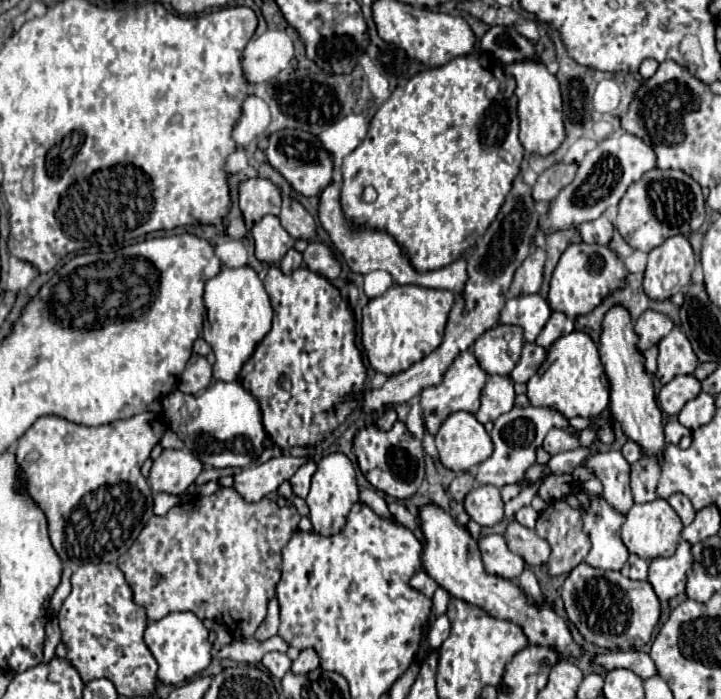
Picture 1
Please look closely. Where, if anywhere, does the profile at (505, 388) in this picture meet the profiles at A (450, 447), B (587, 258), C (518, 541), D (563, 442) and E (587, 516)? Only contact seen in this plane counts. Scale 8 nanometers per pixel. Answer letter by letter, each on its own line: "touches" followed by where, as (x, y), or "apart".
A: touches (478, 420)
B: apart
C: apart
D: apart
E: apart

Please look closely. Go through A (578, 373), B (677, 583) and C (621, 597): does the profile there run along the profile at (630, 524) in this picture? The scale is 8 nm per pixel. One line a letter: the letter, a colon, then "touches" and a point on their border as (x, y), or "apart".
A: apart
B: touches (666, 556)
C: apart

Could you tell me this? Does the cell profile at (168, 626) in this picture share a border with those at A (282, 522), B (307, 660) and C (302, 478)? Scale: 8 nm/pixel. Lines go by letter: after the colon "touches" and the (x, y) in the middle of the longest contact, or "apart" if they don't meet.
A: touches (175, 612)
B: apart
C: apart

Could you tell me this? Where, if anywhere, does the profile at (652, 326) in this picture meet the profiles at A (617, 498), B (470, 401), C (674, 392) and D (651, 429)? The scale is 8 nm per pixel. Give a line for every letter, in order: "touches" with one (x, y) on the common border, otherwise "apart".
A: apart
B: apart
C: apart
D: touches (637, 338)

